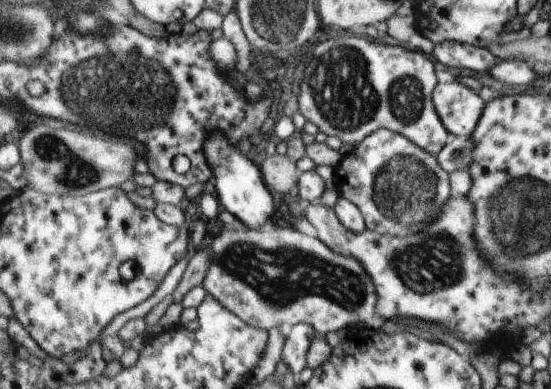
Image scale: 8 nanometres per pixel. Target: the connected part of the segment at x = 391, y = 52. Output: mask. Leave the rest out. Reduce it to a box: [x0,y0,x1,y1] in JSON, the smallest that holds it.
[297,33,450,156]

